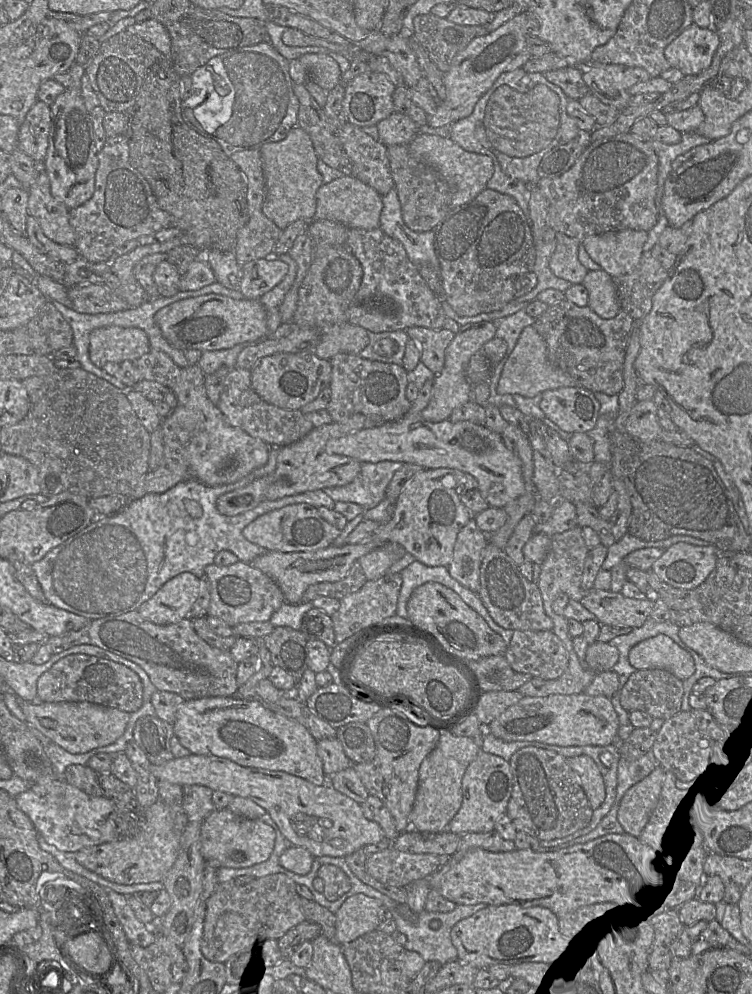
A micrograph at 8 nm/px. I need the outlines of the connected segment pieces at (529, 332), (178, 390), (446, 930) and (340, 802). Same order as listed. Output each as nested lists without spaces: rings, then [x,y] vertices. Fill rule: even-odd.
[[[530,325],[522,330],[512,353],[508,356],[497,385],[497,392],[532,398],[547,390],[578,386],[573,377],[549,361],[546,342],[533,325]]]
[[[151,349],[134,360],[108,362],[102,369],[127,388],[133,388],[142,380],[156,381],[168,387],[177,398],[176,407],[160,424],[163,439],[161,463],[139,480],[126,496],[128,502],[140,499],[146,494],[163,493],[187,480],[196,480],[211,487],[234,483],[267,463],[270,446],[227,422],[218,406],[206,395],[206,375],[199,365],[179,367],[164,352]]]
[[[394,900],[392,901],[395,903],[394,906],[385,905],[385,907],[391,911],[391,918],[396,923],[396,931],[406,935],[407,937],[404,949],[407,951],[417,952],[425,962],[436,961],[441,965],[458,960],[457,949],[451,941],[452,928],[460,920],[465,919],[486,907],[485,904],[480,903],[476,905],[456,905],[455,909],[449,913],[427,912],[423,910],[414,918],[412,917],[412,912],[406,905],[406,902],[399,904]],[[432,920],[438,920],[441,922],[441,925],[437,930],[432,930],[430,928],[429,924]]]
[[[190,754],[173,758],[161,765],[151,764],[150,770],[160,781],[181,786],[207,786],[213,791],[254,801],[266,810],[292,846],[307,849],[314,858],[346,857],[385,838],[380,825],[364,816],[361,804],[337,791],[329,781],[323,786],[317,786],[286,772],[244,767],[215,755]]]

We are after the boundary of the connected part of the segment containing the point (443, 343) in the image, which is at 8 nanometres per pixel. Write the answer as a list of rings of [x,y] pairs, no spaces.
[[[410,327],[408,336],[420,346],[420,361],[434,374],[439,374],[445,363],[445,350],[455,337],[455,333],[445,328],[438,330],[425,327]]]

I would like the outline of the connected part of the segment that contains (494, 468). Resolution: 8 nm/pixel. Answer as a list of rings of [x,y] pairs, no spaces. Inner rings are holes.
[[[434,377],[425,381],[403,417],[330,439],[325,445],[325,451],[328,454],[348,456],[360,463],[394,461],[417,464],[424,469],[458,469],[477,480],[478,490],[489,506],[503,508],[525,492],[520,459],[505,446],[501,435],[485,425],[470,421],[452,422],[450,419],[436,423],[424,420],[421,412],[430,401]]]

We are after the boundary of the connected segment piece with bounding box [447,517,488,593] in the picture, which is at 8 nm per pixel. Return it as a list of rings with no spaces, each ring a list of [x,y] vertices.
[[[472,517],[457,534],[453,557],[447,567],[451,577],[476,593],[479,591],[482,553],[487,543],[488,535],[477,527]]]

